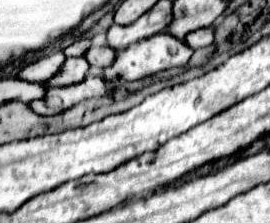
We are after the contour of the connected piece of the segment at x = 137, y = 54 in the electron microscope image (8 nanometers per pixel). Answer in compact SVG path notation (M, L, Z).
M161 32L121 50L115 64L111 68L105 68L103 78L109 82L117 78L141 80L173 66L185 66L193 52L195 50L187 46L185 40Z

